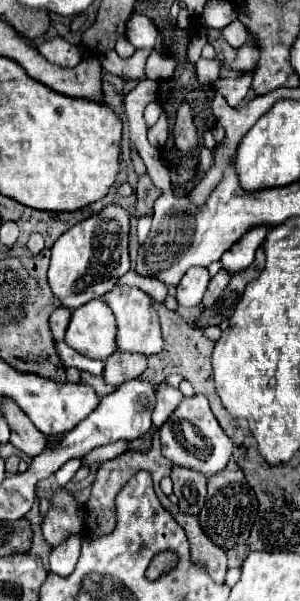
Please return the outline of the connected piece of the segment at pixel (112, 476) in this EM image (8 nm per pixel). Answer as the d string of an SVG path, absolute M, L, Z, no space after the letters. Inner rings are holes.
M156 437L156 441L152 443L152 447L148 449L148 453L140 453L140 451L126 451L120 455L120 459L112 459L112 461L106 461L98 473L96 473L96 481L92 485L92 497L90 501L84 505L86 513L88 513L88 525L90 525L90 519L96 519L98 525L90 525L96 529L98 535L108 535L114 531L114 525L116 525L116 495L120 493L120 489L126 485L126 481L130 481L130 477L134 477L138 471L150 471L152 475L152 481L154 485L160 483L162 477L168 477L170 475L170 469L172 469L172 463L166 461L166 457L162 457L160 453L160 441Z

